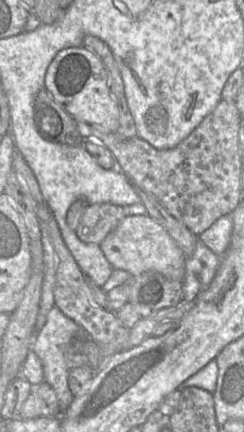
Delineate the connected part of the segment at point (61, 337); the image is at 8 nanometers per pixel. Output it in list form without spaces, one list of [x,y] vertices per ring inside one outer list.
[[[54,305],[47,315],[45,324],[36,333],[31,344],[31,350],[42,362],[44,381],[54,389],[57,395],[60,415],[74,399],[68,386],[69,369],[64,352],[68,343],[75,336],[80,336],[81,330],[84,329]]]

